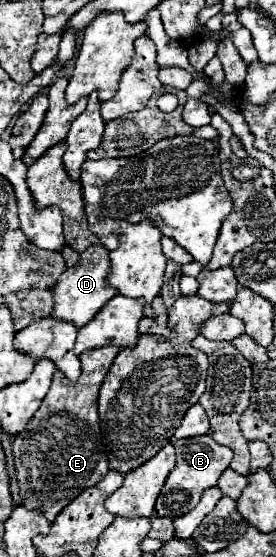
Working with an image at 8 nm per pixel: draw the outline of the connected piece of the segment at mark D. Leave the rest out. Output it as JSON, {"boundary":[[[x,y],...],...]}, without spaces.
{"boundary":[[[96,243],[96,245],[90,245],[86,251],[82,251],[80,261],[74,267],[66,269],[66,273],[62,277],[58,277],[58,283],[54,287],[56,291],[54,291],[52,317],[72,321],[78,327],[86,325],[106,305],[106,301],[110,301],[116,295],[116,289],[112,289],[112,285],[108,285],[110,267],[112,267],[110,251],[104,249],[104,245]]]}

